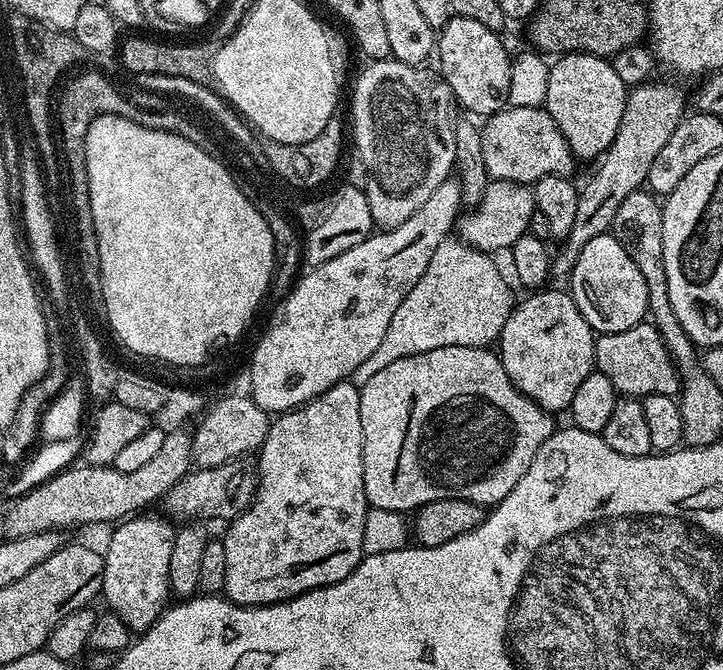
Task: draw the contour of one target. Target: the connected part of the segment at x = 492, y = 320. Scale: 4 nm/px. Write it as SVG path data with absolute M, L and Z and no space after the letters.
M459 239L442 241L422 278L395 310L381 345L352 372L352 384L364 387L383 367L410 354L425 353L439 346L482 348L495 343L515 308L516 297L493 260L489 253L471 248Z

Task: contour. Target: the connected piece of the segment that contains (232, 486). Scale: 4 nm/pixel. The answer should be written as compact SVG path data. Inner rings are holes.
M252 458L231 460L213 468L196 468L169 490L162 501L163 511L176 522L209 522L212 519L231 522L252 505L257 483L258 464Z

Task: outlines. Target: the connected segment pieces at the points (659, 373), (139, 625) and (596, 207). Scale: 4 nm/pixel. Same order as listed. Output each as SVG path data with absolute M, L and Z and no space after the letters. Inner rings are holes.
M645 322L630 326L630 330L618 330L597 335L595 371L606 374L614 382L620 396L643 398L654 394L679 397L682 387L680 369L666 350L655 324Z
M137 514L119 521L111 529L113 532L108 540L108 549L102 552L102 600L136 634L145 632L161 616L170 600L170 550L174 550L176 528L173 521L163 515L148 515L152 514Z
M652 83L637 84L629 91L626 110L622 110L622 122L618 126L618 134L614 134L612 147L595 165L597 168L593 170L592 177L585 184L579 185L580 197L574 226L562 242L561 248L564 249L560 253L557 251L552 257L553 277L571 277L574 262L578 262L578 254L582 246L586 246L586 242L594 238L605 235L611 229L614 214L618 214L618 206L622 206L623 200L629 194L639 192L647 185L654 158L658 158L670 134L674 134L674 130L684 119L686 109L684 109L683 94L668 84Z

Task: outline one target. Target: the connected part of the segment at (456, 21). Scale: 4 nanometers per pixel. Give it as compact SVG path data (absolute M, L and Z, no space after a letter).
M453 15L438 32L438 71L448 83L455 103L473 117L487 118L501 112L508 104L512 56L504 49L501 37L474 22L474 18Z

